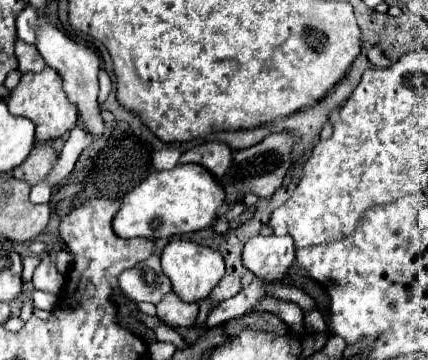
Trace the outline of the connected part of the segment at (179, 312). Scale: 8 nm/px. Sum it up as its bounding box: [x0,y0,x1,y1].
[156,292,198,328]

